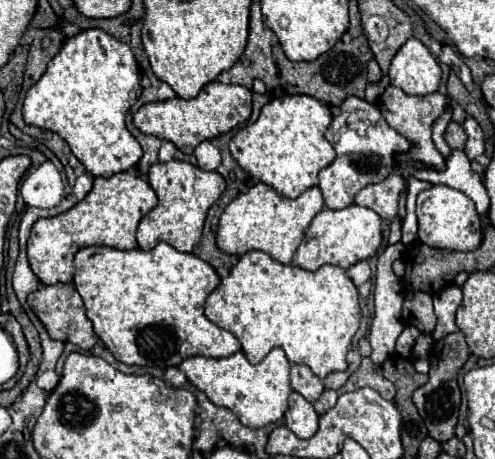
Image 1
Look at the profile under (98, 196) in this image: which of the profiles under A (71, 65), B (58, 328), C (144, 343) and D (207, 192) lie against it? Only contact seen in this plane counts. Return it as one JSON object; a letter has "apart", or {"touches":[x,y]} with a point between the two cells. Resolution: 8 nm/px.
{"A":{"touches":[113,174]},"B":{"touches":[57,283]},"C":{"touches":[96,245]},"D":{"touches":[148,211]}}

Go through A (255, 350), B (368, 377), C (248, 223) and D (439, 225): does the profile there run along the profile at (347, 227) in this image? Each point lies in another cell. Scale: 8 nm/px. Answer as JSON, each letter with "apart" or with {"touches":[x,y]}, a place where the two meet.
{"A":{"touches":[319,268]},"B":"apart","C":{"touches":[304,233]},"D":"apart"}

